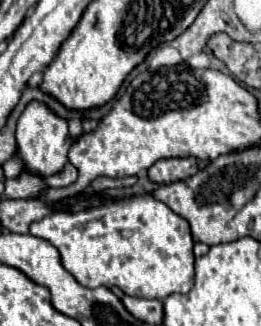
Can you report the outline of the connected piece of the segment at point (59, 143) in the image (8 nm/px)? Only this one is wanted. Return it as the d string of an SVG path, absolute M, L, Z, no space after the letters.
M32 101L24 113L18 119L16 127L16 141L18 141L18 155L26 167L28 173L50 177L64 169L68 163L68 151L72 147L72 139L68 133L68 123L60 117L56 117L52 111L48 111L46 105Z

